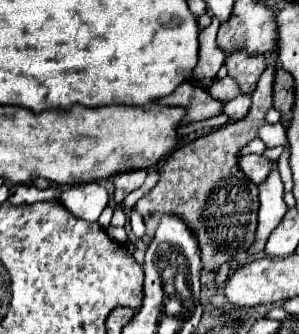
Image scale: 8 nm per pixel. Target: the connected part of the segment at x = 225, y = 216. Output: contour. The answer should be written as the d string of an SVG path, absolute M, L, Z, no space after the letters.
M271 59L265 67L257 89L251 95L253 105L245 119L231 121L221 129L185 143L183 147L173 151L173 155L167 155L167 159L163 161L165 165L159 167L159 183L133 207L143 217L147 237L153 237L165 213L181 215L201 243L205 271L219 271L223 263L231 263L231 269L237 269L239 265L245 265L253 259L251 255L247 255L247 251L255 241L259 193L257 185L251 183L237 167L237 151L257 137L257 129L265 121L265 113L273 105L273 71L277 67L277 59Z

